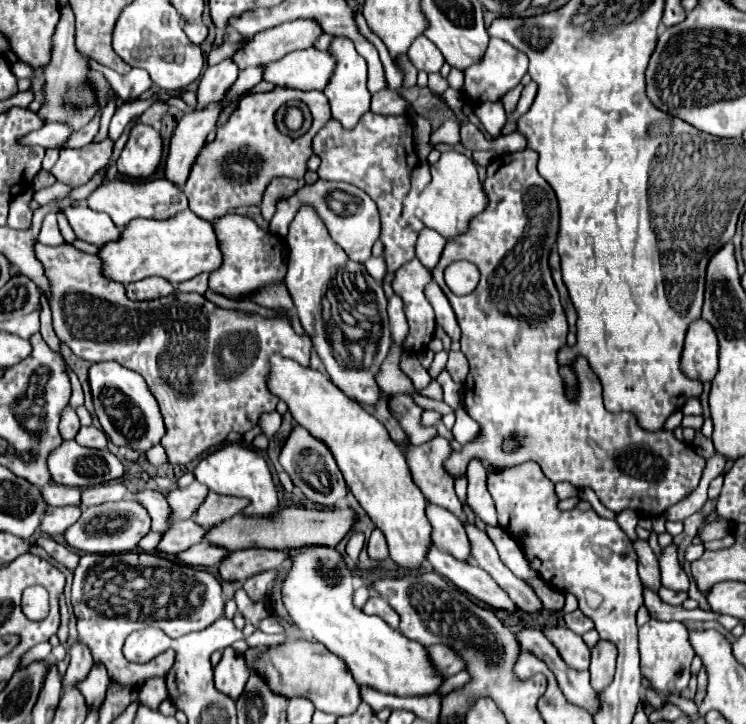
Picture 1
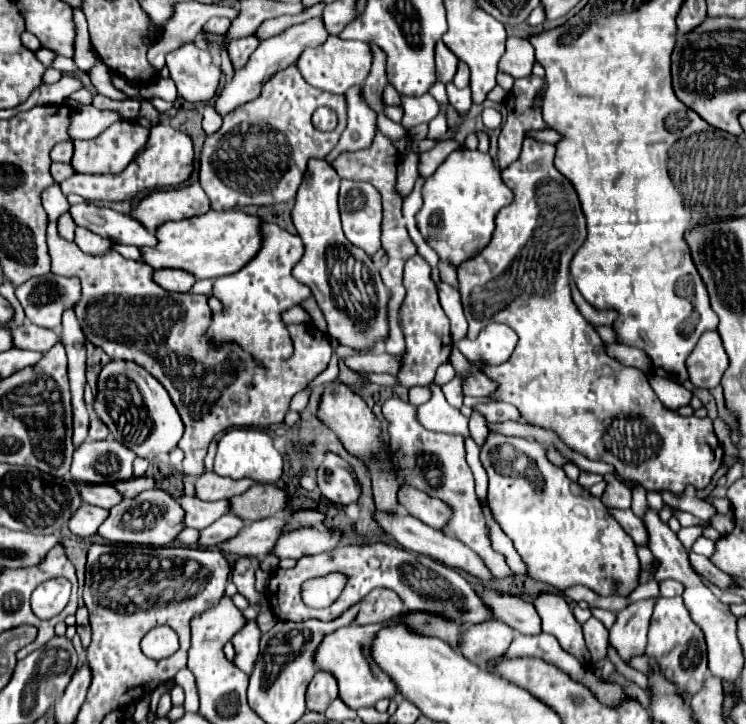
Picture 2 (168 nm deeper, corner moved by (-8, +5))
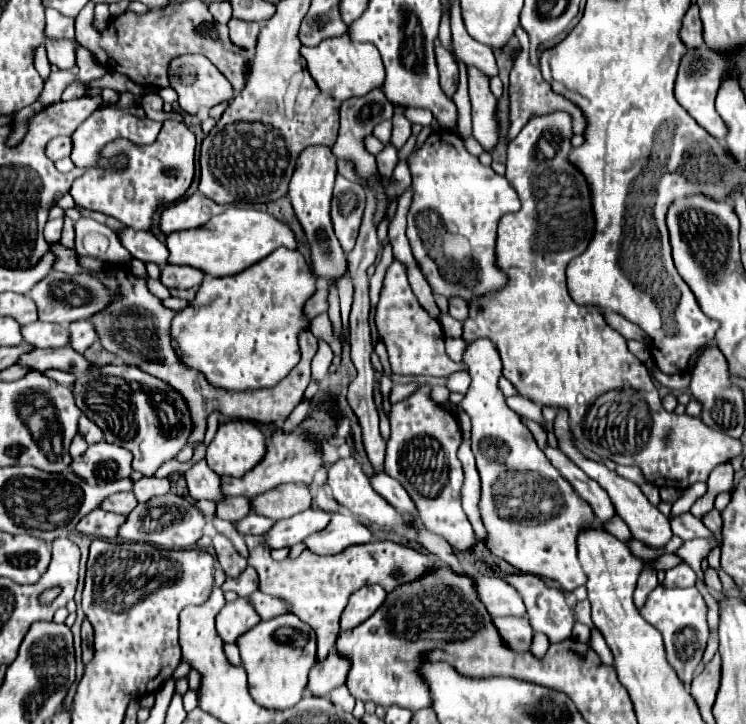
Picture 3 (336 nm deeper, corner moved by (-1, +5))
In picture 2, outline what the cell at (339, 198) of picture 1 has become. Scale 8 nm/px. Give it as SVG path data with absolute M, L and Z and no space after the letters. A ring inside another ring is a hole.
M342 180L338 202L346 238L372 256L380 248L382 234L382 202L378 190L366 182Z

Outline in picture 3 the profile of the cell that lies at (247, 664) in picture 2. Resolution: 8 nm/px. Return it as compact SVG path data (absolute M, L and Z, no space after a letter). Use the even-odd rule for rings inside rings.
M237 598L227 602L217 614L217 632L225 642L235 642L245 630L251 630L257 622L261 622L257 610L253 608L249 598Z

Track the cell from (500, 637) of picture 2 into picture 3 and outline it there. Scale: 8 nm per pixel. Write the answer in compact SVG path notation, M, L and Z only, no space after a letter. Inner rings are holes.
M493 618L497 630L501 630L501 636L513 650L529 650L531 640L533 640L533 628L527 618Z

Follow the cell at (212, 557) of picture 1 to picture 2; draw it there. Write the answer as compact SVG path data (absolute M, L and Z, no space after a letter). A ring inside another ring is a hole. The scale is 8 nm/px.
M272 516L248 522L236 536L220 542L216 548L220 552L228 552L234 556L262 558L276 544L276 538L280 536L280 528L284 526L284 522L286 522L284 516Z

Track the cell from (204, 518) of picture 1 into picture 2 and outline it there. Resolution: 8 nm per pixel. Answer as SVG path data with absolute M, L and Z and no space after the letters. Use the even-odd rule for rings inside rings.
M252 484L244 494L232 496L228 502L232 514L242 518L244 522L254 522L284 510L286 492L268 484Z

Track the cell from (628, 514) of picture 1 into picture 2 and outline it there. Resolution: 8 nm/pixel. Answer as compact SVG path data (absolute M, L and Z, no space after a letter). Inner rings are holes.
M614 474L604 476L604 482L606 482L606 488L600 496L602 504L608 506L610 510L628 510L632 504L632 492Z

